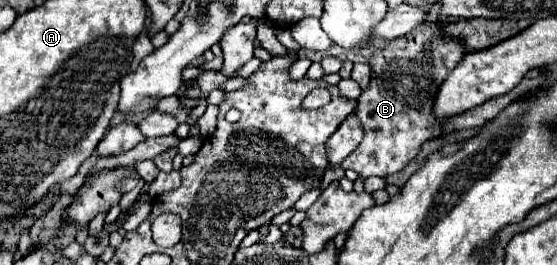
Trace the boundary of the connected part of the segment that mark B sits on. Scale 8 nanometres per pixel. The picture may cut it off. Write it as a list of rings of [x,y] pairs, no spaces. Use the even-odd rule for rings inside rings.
[[[421,24],[409,36],[393,40],[385,50],[371,58],[371,84],[357,100],[357,116],[365,128],[361,144],[339,166],[353,168],[359,176],[389,176],[405,168],[421,144],[441,132],[441,120],[431,116],[431,104],[443,78],[465,56],[461,42],[441,40],[441,30]]]

